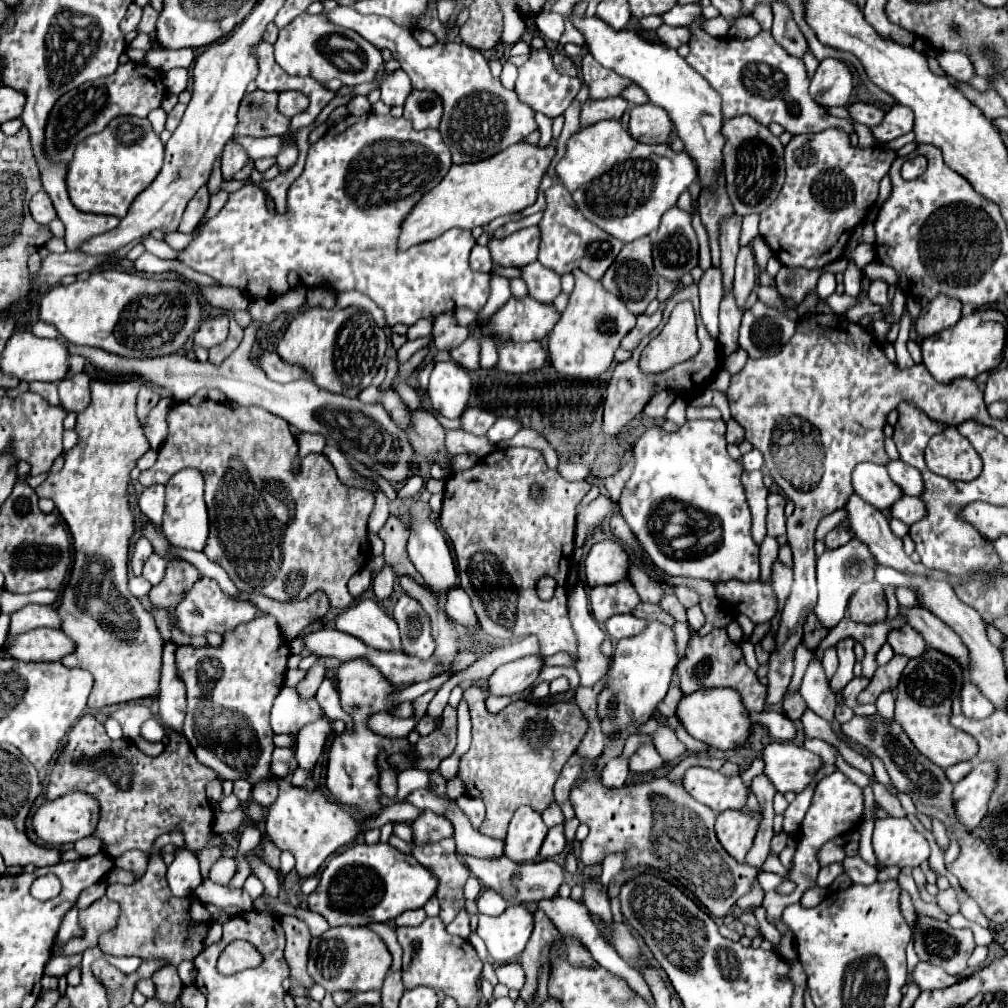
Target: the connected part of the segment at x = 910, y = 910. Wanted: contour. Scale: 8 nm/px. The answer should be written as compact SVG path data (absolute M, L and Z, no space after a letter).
M901 890L901 912L903 912L905 920L909 922L909 926L913 926L917 914L915 914L915 908L913 908L913 902L911 902L911 896L909 896L909 892L905 892L905 890Z

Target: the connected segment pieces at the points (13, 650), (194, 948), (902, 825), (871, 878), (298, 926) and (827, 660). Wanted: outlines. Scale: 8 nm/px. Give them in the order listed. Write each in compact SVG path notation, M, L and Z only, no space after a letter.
M35 628L15 638L7 652L27 662L59 662L75 650L73 640L61 628Z
M159 856L149 858L147 872L135 884L111 884L107 898L121 906L117 928L101 936L99 948L111 956L137 956L141 960L165 960L179 966L183 960L195 960L203 950L211 924L211 914L197 896L173 896L165 880L165 862Z
M907 818L875 820L873 850L883 866L915 868L929 858L927 838Z
M851 856L845 858L843 862L845 874L855 882L855 884L873 884L877 878L877 870L873 866L869 866L861 856Z
M283 916L281 926L287 934L285 960L290 967L290 977L295 984L309 992L309 989L314 985L313 979L307 972L310 941L312 939L309 928L297 916Z
M833 646L825 650L825 656L823 656L823 662L821 662L821 664L823 664L823 668L825 668L827 680L831 680L833 674L835 674L835 670L837 670L837 654L835 654Z

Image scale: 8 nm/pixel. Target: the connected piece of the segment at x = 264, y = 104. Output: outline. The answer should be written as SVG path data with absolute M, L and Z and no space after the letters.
M249 92L239 104L237 134L241 136L285 136L291 120L277 110L277 92Z

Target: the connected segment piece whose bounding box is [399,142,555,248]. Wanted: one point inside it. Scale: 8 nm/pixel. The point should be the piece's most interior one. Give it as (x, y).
(471, 195)

